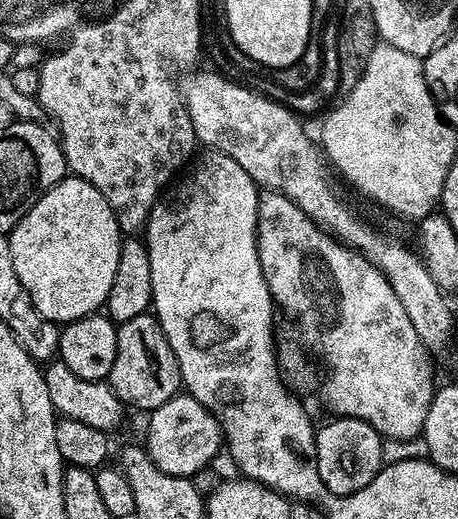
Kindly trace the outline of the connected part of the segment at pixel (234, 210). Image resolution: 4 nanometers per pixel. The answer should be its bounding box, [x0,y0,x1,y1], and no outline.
[146,147,282,411]

